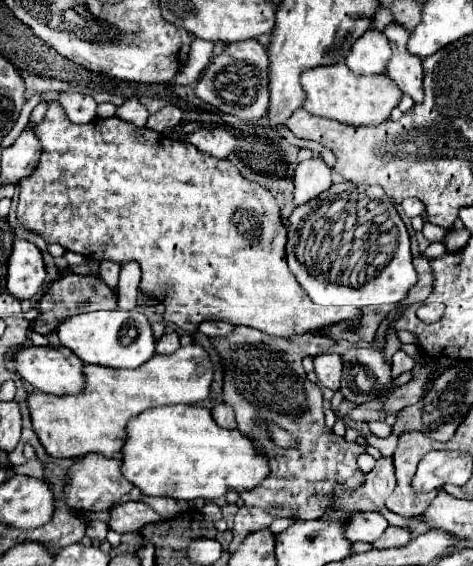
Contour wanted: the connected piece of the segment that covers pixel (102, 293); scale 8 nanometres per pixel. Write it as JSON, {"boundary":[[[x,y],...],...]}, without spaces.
{"boundary":[[[64,273],[64,277],[58,277],[50,289],[44,293],[44,297],[38,303],[38,317],[32,321],[32,329],[40,335],[52,333],[62,319],[68,319],[76,313],[86,313],[86,311],[98,311],[98,309],[116,309],[116,293],[100,279],[94,275],[74,275],[74,273]]]}

